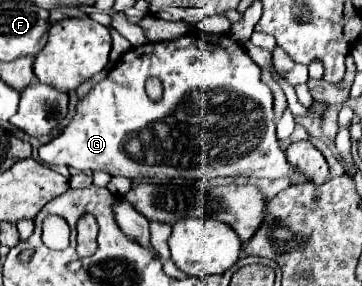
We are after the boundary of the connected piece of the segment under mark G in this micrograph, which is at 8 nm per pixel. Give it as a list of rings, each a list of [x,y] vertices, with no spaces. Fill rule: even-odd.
[[[191,32],[191,34],[181,36],[177,40],[147,42],[143,46],[129,48],[119,58],[117,66],[109,72],[109,76],[103,78],[99,84],[95,84],[91,88],[91,92],[83,100],[79,100],[77,114],[71,120],[71,124],[61,132],[61,136],[57,136],[49,144],[41,146],[39,158],[45,164],[63,164],[63,166],[71,166],[71,168],[83,170],[83,172],[101,170],[101,172],[107,172],[111,176],[125,176],[125,178],[141,178],[141,176],[151,176],[153,178],[153,176],[157,176],[157,178],[211,180],[211,178],[217,178],[217,176],[255,176],[255,178],[289,178],[291,182],[303,182],[305,180],[303,174],[295,166],[289,164],[287,156],[283,156],[283,150],[277,144],[275,122],[273,122],[273,94],[261,82],[261,68],[249,58],[249,54],[243,50],[243,46],[233,42],[227,34],[205,34],[205,32]],[[149,76],[157,76],[165,86],[165,96],[163,96],[161,102],[153,102],[145,94],[145,80]]]

